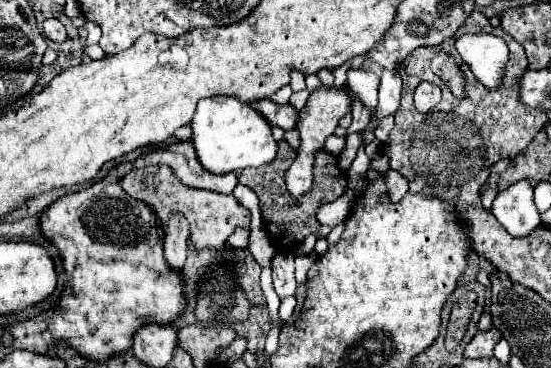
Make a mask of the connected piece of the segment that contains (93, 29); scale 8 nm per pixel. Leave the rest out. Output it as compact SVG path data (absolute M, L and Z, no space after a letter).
M85 20L85 24L79 28L79 36L81 36L83 44L97 44L99 38L101 38L99 24L95 24L91 20Z

